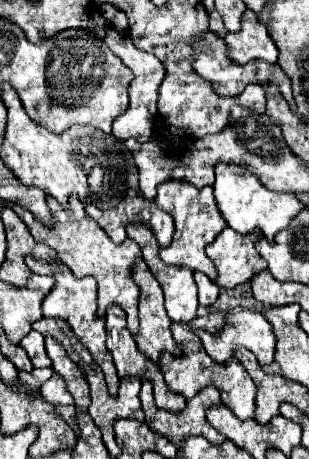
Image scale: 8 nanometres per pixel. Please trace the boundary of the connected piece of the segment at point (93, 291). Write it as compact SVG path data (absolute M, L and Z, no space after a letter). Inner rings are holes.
M27 256L25 262L29 264L29 268L33 272L37 272L37 274L51 274L57 280L57 284L49 292L47 300L43 300L43 316L45 318L61 318L61 320L65 320L71 326L71 330L75 332L77 340L91 352L95 364L103 370L105 382L109 386L109 392L115 394L115 390L119 386L119 378L117 378L117 370L113 366L113 358L111 358L111 354L105 348L105 320L97 318L97 314L95 314L97 312L97 284L95 284L95 280L91 276L75 278L73 272L69 268L65 268L61 262L59 264L47 264L47 262L35 260L33 256Z

